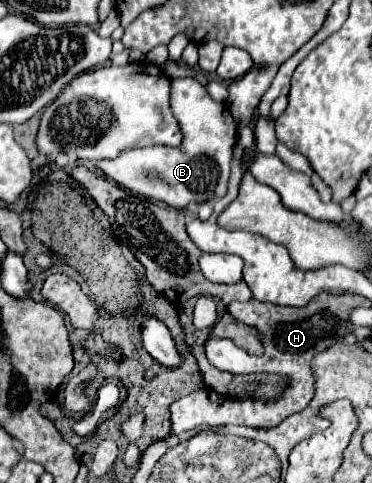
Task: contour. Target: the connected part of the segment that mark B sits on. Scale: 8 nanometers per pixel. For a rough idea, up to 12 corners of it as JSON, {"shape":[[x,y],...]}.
{"shape":[[193,77],[171,79],[179,147],[95,167],[175,209],[225,197],[237,123]]}

